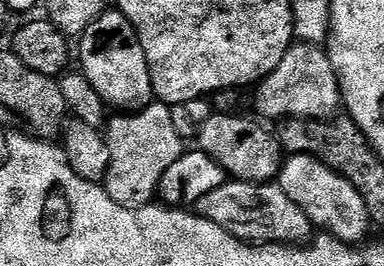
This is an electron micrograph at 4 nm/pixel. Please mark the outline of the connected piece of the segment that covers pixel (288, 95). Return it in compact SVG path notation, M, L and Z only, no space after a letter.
M320 44L290 45L279 67L275 67L275 71L271 71L271 75L267 75L265 80L256 86L255 92L258 111L277 121L276 123L284 122L290 117L327 121L336 118L343 105L341 88L329 62L329 54Z

